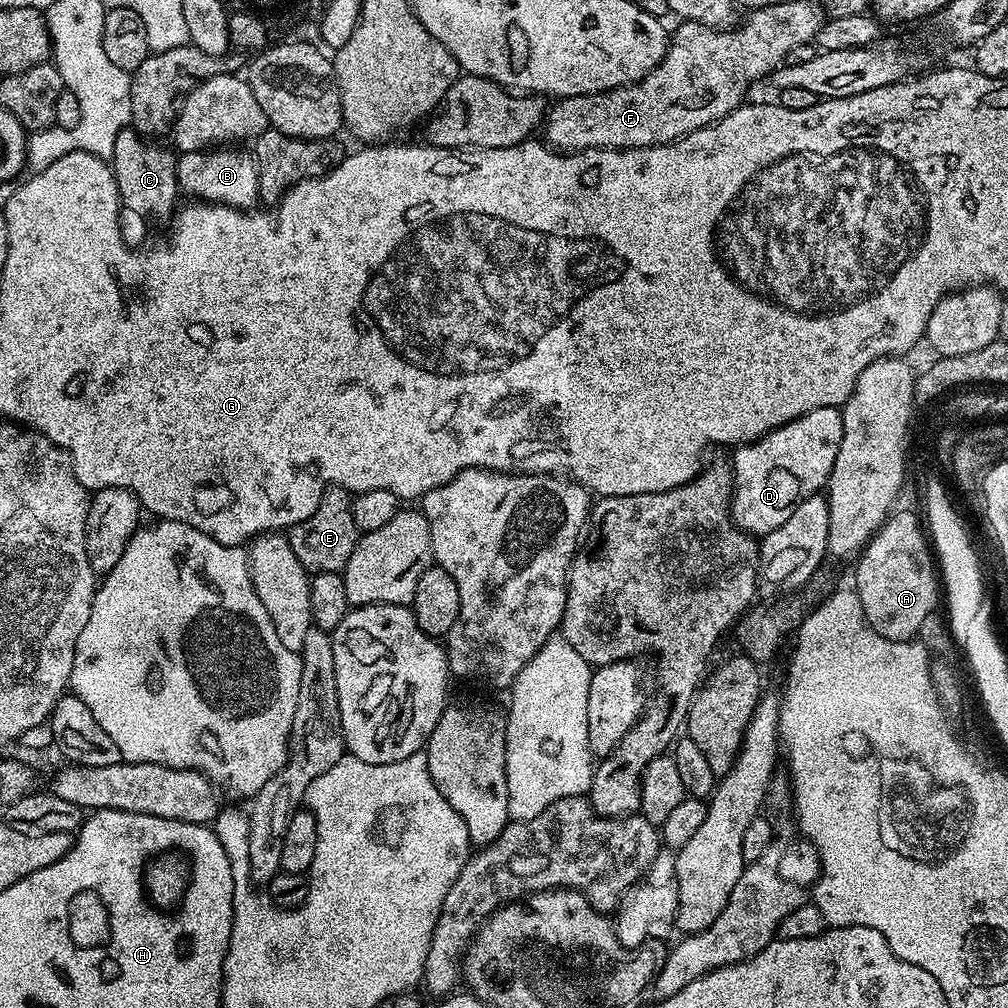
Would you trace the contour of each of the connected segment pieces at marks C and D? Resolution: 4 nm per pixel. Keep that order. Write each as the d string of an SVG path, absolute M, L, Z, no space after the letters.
M131 126L121 129L114 141L110 167L120 195L120 233L129 246L143 245L149 239L148 220L157 216L167 221L178 208L177 153L171 147L163 148L160 144L163 143L141 136Z
M819 408L810 410L780 428L754 440L750 444L739 445L730 459L732 470L732 518L738 527L756 538L763 538L769 532L778 530L790 514L806 498L817 495L827 485L834 470L834 458L838 458L838 446L842 446L844 433L844 414L840 408Z

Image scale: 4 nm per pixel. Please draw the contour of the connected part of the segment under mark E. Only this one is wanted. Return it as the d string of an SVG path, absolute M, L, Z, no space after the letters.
M328 486L319 493L316 509L310 518L293 524L286 532L290 550L294 550L294 558L309 574L317 572L343 573L348 564L350 554L354 554L358 533L354 526L352 513L352 496L347 488Z

